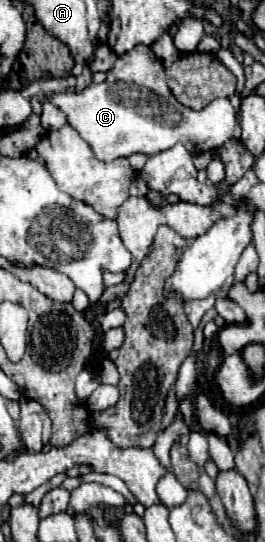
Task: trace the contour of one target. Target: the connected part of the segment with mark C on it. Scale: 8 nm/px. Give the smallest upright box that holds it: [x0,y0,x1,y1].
[42,47,236,161]

